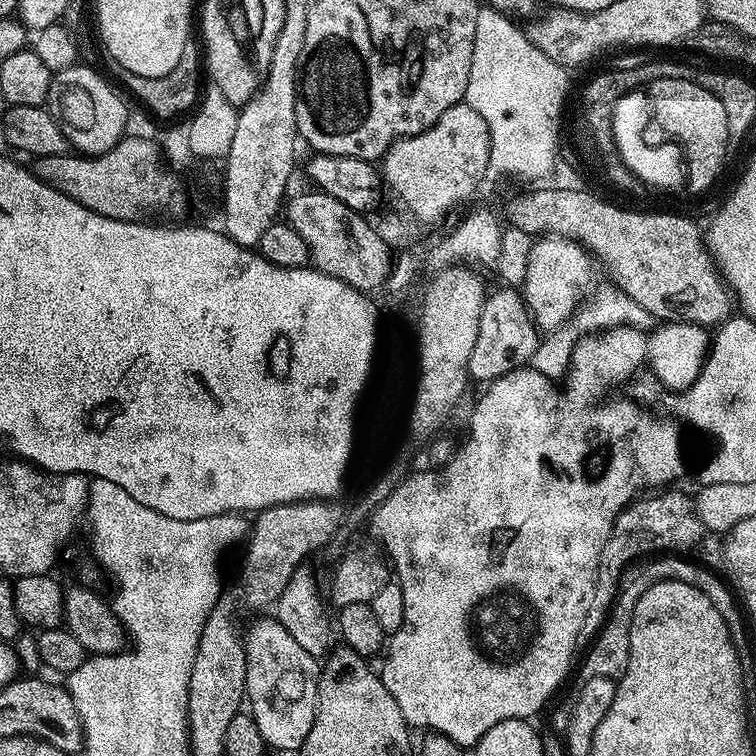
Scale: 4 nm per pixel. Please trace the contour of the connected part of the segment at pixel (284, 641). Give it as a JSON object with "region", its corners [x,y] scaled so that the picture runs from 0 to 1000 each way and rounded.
{"region":[[[364,817],[339,820],[325,831],[325,931],[356,991],[390,996],[405,981],[418,948],[421,902],[426,888],[419,869],[394,854]]]}

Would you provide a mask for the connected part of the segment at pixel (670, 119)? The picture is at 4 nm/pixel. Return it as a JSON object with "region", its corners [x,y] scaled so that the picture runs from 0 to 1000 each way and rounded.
{"region":[[[870,103],[864,111],[856,112],[854,123],[861,138],[861,152],[866,163],[873,163],[878,175],[885,175],[888,184],[903,197],[903,213],[907,218],[907,249],[915,254],[931,254],[952,233],[958,222],[958,205],[963,201],[966,187],[963,183],[963,163],[960,144],[955,135],[939,124],[929,114],[907,103]]]}

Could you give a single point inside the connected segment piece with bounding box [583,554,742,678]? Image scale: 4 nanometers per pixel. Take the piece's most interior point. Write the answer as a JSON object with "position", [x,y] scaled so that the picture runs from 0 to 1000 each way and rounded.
{"position":[806,866]}

